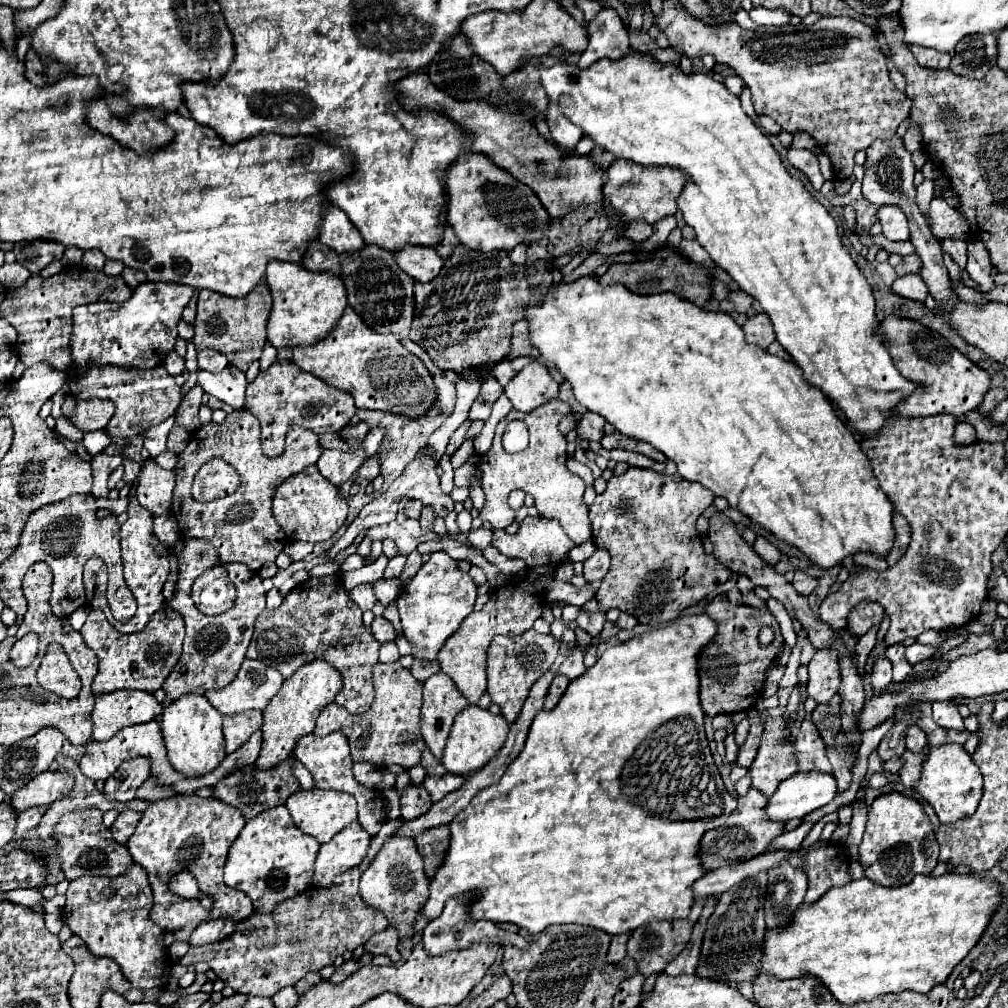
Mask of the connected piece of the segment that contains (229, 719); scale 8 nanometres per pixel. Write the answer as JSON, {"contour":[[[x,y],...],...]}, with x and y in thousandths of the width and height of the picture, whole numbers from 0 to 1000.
{"contour":[[[241,705],[235,709],[223,709],[221,711],[221,731],[223,731],[223,745],[231,747],[247,729],[261,719],[261,707],[259,705]]]}

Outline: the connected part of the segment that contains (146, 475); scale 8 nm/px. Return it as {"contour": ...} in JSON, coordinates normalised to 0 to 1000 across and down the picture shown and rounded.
{"contour":[[[146,455],[138,469],[136,479],[136,497],[152,507],[154,511],[164,509],[170,503],[174,467],[158,463],[152,455]]]}

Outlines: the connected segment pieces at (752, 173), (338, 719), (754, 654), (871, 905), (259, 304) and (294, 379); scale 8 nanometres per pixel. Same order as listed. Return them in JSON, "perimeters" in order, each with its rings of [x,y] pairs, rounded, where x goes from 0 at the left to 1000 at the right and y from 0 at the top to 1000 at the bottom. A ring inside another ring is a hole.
{"perimeters":[[[[624,49],[622,55],[618,55],[616,59],[608,61],[608,59],[594,59],[590,61],[586,66],[582,68],[572,68],[572,64],[564,64],[561,61],[553,61],[549,66],[541,66],[535,64],[533,66],[535,74],[537,74],[537,84],[541,86],[541,92],[545,96],[545,100],[555,106],[559,100],[559,114],[570,122],[572,126],[576,126],[576,130],[588,138],[588,142],[604,152],[608,152],[610,156],[616,158],[626,158],[630,162],[636,164],[662,164],[662,166],[670,166],[682,172],[682,182],[676,189],[676,193],[672,195],[672,203],[678,211],[678,217],[682,223],[686,223],[691,231],[691,239],[701,247],[701,251],[705,253],[707,261],[715,267],[719,267],[729,281],[747,297],[751,297],[757,305],[757,309],[765,314],[767,324],[769,324],[769,332],[771,338],[779,344],[779,348],[787,354],[787,358],[797,366],[797,374],[803,382],[813,384],[826,400],[832,402],[832,406],[836,406],[838,414],[842,416],[842,422],[848,424],[850,428],[858,430],[858,432],[866,432],[874,426],[874,420],[878,416],[882,416],[882,408],[894,398],[898,396],[898,392],[902,392],[902,388],[906,388],[910,384],[910,380],[900,378],[886,362],[884,352],[880,348],[880,344],[876,342],[876,334],[868,332],[868,324],[870,324],[870,314],[868,314],[868,297],[866,297],[866,289],[864,283],[858,279],[856,271],[852,269],[852,265],[848,263],[848,259],[844,257],[844,253],[838,249],[838,245],[834,243],[832,237],[832,229],[830,229],[830,221],[826,219],[826,215],[822,213],[822,209],[807,197],[807,193],[799,188],[799,184],[787,176],[777,160],[775,154],[769,150],[769,146],[765,144],[763,136],[755,132],[755,128],[739,114],[739,110],[735,108],[733,96],[727,94],[725,90],[721,90],[721,86],[713,80],[709,80],[705,74],[699,72],[678,72],[678,68],[670,63],[654,63],[652,59],[648,59],[648,55],[636,53],[632,49]]],[[[396,656],[392,658],[374,658],[370,666],[372,678],[372,695],[364,707],[350,709],[342,705],[342,701],[334,697],[326,697],[313,717],[313,729],[322,731],[330,725],[344,729],[350,755],[364,755],[368,759],[384,761],[398,759],[406,763],[416,757],[418,747],[422,745],[422,735],[416,725],[416,703],[418,703],[418,682],[420,678],[410,672],[406,664],[402,664]]],[[[711,590],[699,600],[699,608],[709,614],[711,630],[695,644],[693,660],[693,693],[697,705],[707,711],[713,707],[739,705],[749,699],[751,691],[757,688],[759,666],[767,658],[771,644],[777,640],[777,632],[769,612],[763,604],[749,604],[745,600],[727,600],[721,596],[721,590]],[[765,622],[769,634],[765,640],[753,638],[753,626]]],[[[938,866],[934,870],[910,868],[898,880],[876,880],[856,870],[836,880],[822,882],[809,896],[795,896],[779,920],[761,922],[753,965],[773,973],[799,967],[809,969],[836,997],[864,993],[870,987],[894,985],[900,981],[922,985],[928,977],[938,975],[945,959],[971,934],[989,898],[991,878],[977,870],[949,866]]],[[[257,281],[245,295],[231,297],[219,291],[211,291],[207,287],[197,289],[195,297],[195,314],[191,320],[191,340],[199,348],[203,344],[211,344],[225,352],[227,360],[239,368],[245,368],[247,360],[257,356],[259,346],[265,338],[263,320],[269,309],[269,291],[263,281]]],[[[273,358],[245,382],[245,406],[259,418],[259,443],[265,453],[277,453],[283,445],[283,430],[289,420],[311,430],[334,430],[352,412],[350,394],[344,388],[326,384],[320,376],[299,368],[289,358]]]]}

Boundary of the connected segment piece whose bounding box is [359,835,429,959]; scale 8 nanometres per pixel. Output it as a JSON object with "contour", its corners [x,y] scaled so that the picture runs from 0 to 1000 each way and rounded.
{"contour":[[[386,828],[382,832],[378,844],[372,848],[372,852],[366,856],[366,860],[358,868],[356,886],[364,898],[380,904],[386,918],[390,918],[396,924],[396,928],[398,928],[396,943],[398,943],[400,951],[404,951],[408,947],[408,941],[410,941],[408,916],[412,914],[414,904],[418,902],[418,896],[422,896],[422,888],[426,888],[424,868],[420,864],[418,848],[414,844],[410,832],[398,830],[398,828]]]}

